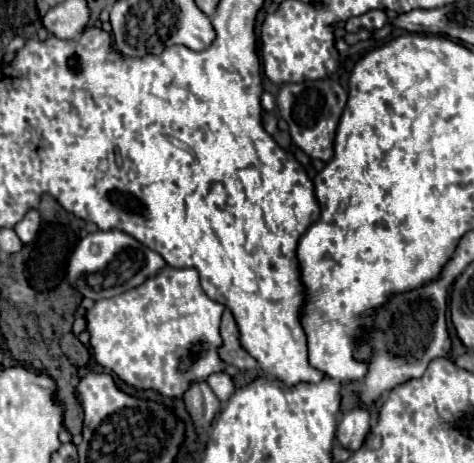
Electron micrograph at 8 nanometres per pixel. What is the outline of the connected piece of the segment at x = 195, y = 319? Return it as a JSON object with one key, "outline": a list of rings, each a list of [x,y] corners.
{"outline":[[[162,267],[158,271],[156,277],[148,277],[140,287],[134,287],[132,291],[126,291],[124,295],[116,295],[116,297],[110,297],[110,299],[100,299],[94,303],[92,309],[86,311],[86,331],[90,333],[90,349],[92,349],[92,357],[96,359],[96,363],[108,371],[112,371],[120,381],[124,381],[126,385],[134,387],[134,389],[140,389],[140,391],[156,391],[158,395],[162,397],[170,397],[170,399],[180,399],[192,385],[196,383],[202,383],[206,381],[210,375],[214,373],[222,373],[228,363],[220,357],[220,347],[222,347],[222,339],[220,339],[220,319],[222,319],[222,311],[224,311],[224,305],[218,303],[218,301],[212,301],[204,289],[200,287],[200,279],[198,279],[198,273],[196,269],[176,269],[176,267]]]}

